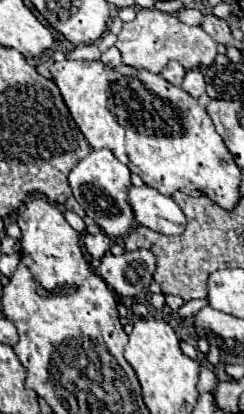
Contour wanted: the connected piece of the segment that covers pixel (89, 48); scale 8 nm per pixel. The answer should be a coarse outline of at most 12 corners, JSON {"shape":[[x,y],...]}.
{"shape":[[95,45],[75,47],[69,59],[93,61],[101,57]]}

